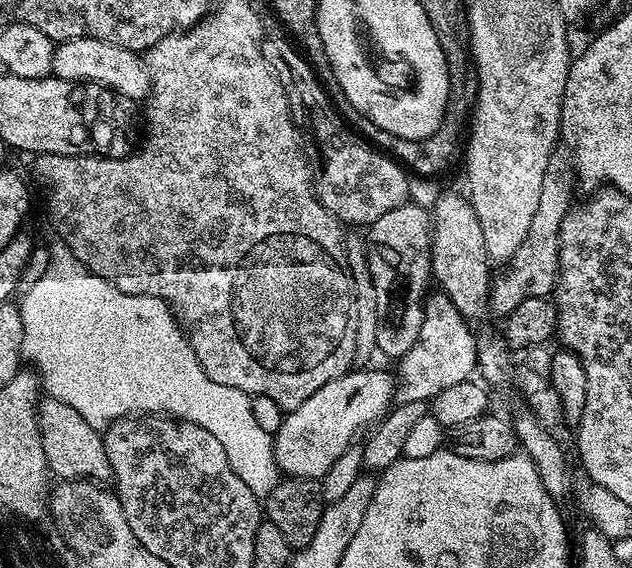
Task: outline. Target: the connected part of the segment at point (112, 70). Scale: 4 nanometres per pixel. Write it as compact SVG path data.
M79 38L62 41L55 50L52 75L65 81L99 83L136 102L146 99L151 91L151 75L146 59L140 53L113 46L109 42L101 42L100 39Z

